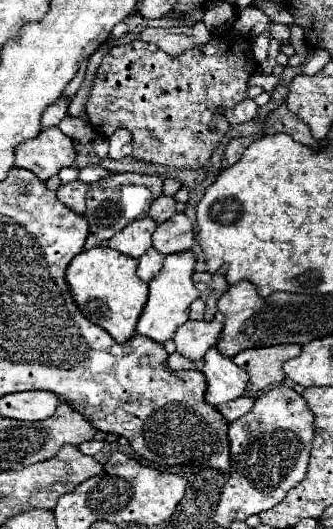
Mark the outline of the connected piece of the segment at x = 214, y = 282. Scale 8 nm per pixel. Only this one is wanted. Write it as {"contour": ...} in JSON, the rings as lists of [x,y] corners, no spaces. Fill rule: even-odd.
{"contour":[[[195,273],[193,275],[193,283],[197,287],[197,291],[201,293],[201,299],[205,301],[207,309],[205,309],[205,319],[211,321],[217,313],[217,299],[229,289],[225,277],[221,273]]]}

